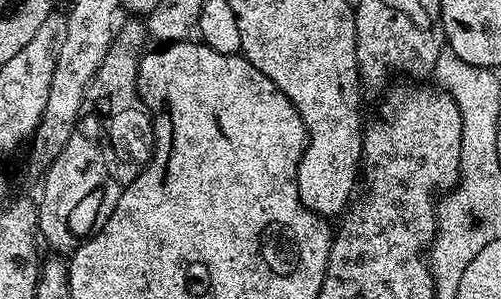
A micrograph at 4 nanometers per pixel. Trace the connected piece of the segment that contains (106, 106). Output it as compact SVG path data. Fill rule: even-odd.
M130 18L127 19L127 24L117 29L114 42L111 44L110 49L106 51L106 57L104 62L100 67L98 67L98 72L92 78L92 82L86 88L86 104L89 107L94 107L94 112L102 120L123 120L124 123L130 124L130 132L134 137L130 140L130 132L125 128L124 125L118 124L110 132L110 144L114 147L114 152L118 156L126 156L129 152L138 152L141 148L149 149L152 144L151 137L148 135L148 128L142 124L138 124L141 120L149 121L151 119L150 110L142 102L142 97L138 94L138 61L140 59L140 51L138 52L138 47L141 46L145 40L148 40L147 25L143 23L141 19Z

